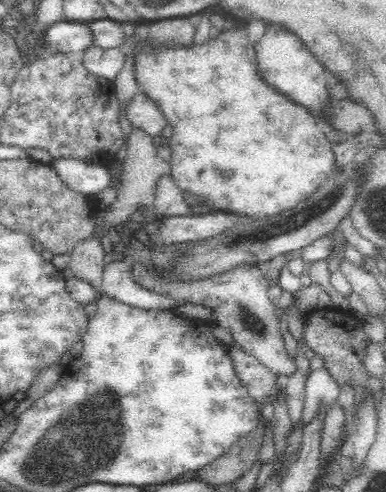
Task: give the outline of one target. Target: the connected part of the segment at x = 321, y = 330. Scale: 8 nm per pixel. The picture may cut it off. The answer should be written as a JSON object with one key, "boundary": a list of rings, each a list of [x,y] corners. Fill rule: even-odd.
{"boundary":[[[317,309],[305,318],[305,336],[307,345],[321,356],[325,357],[325,366],[339,383],[344,383],[346,377],[355,377],[356,387],[363,387],[364,381],[370,376],[364,367],[363,355],[370,343],[366,332],[360,327],[360,321],[354,315],[342,315],[338,311],[322,311]]]}

